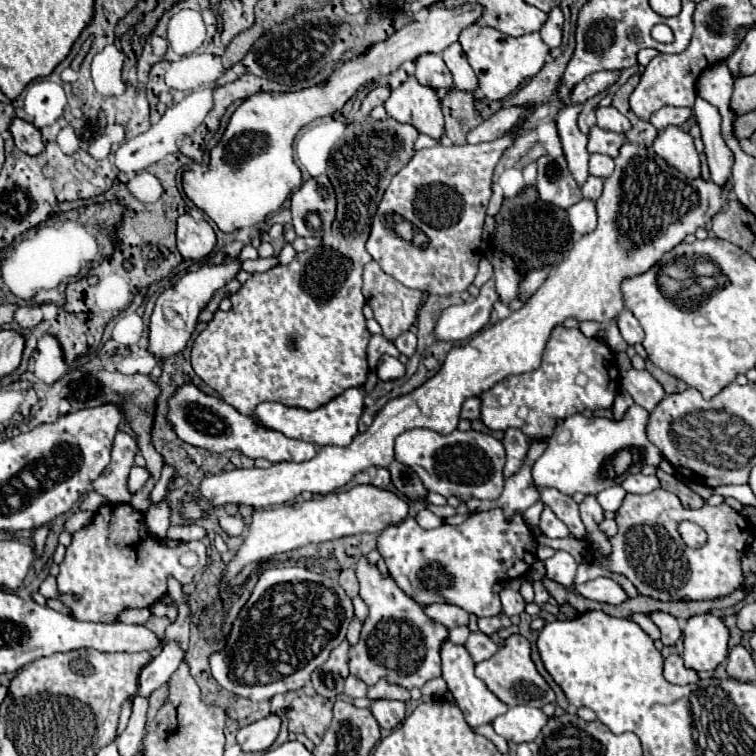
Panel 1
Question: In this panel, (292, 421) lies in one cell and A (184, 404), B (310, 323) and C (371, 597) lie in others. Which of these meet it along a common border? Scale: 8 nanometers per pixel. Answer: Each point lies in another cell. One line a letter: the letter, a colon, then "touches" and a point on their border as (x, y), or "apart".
A: touches (281, 432)
B: touches (303, 407)
C: apart

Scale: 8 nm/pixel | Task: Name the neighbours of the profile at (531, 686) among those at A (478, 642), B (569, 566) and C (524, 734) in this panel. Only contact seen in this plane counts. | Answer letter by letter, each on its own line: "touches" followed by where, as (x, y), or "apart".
A: touches (490, 656)
B: apart
C: touches (525, 705)

